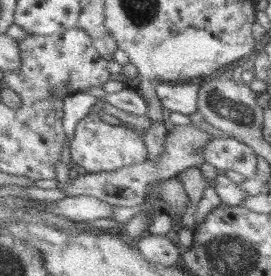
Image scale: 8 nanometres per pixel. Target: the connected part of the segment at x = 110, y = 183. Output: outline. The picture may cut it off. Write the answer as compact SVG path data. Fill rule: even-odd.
M170 125L169 137L167 137L166 151L160 160L147 159L145 162L135 166L120 168L113 172L86 173L70 183L60 185L68 192L68 196L93 196L99 200L117 206L139 206L143 204L147 191L151 184L157 181L169 181L177 177L188 168L200 167L205 164L205 157L202 152L209 144L215 142L215 137L211 133L203 130L203 125Z

